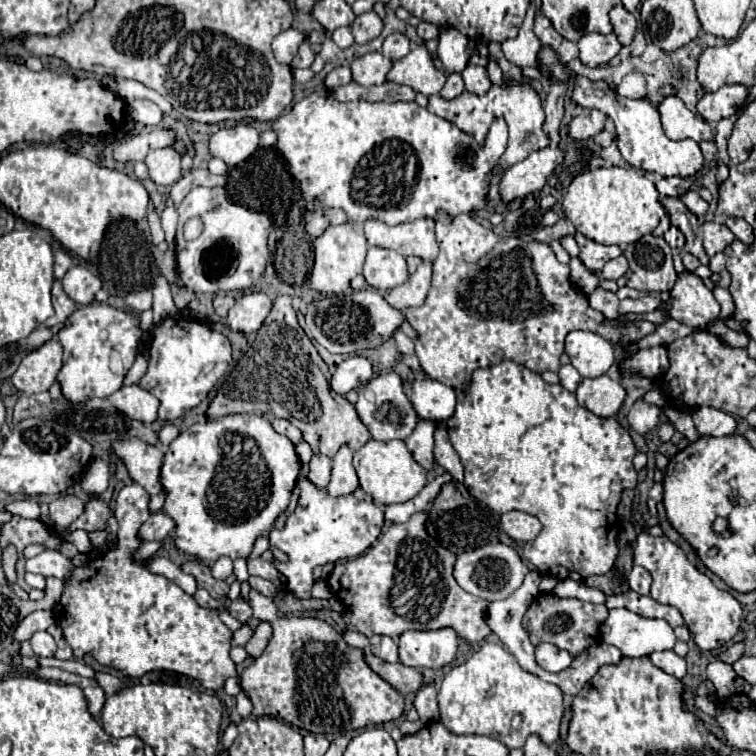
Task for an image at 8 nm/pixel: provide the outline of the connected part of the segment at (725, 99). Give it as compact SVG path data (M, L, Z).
M742 84L722 86L716 92L704 94L698 102L698 112L708 122L718 122L722 118L730 118L738 112L748 96L748 88Z

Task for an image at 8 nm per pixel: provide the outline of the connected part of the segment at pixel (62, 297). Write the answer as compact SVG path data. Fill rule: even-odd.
M56 280L54 286L52 286L52 304L54 304L54 310L56 310L56 312L54 312L52 318L48 318L48 320L44 322L48 328L66 322L68 316L76 310L76 302L66 296L66 292L62 290L62 284L60 284L58 280Z

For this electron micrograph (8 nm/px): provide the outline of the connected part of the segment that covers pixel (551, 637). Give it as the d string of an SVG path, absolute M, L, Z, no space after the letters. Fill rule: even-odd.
M542 592L534 598L528 612L522 618L522 626L530 636L530 642L536 646L540 642L550 642L566 652L570 652L572 658L582 654L586 648L596 644L600 640L600 624L606 620L608 608L604 604L592 604L576 598L560 598L552 592Z

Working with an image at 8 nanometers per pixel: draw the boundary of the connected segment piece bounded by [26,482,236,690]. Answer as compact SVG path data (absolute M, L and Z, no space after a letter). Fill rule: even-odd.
M136 482L120 490L114 510L114 516L120 526L116 534L118 536L116 546L110 552L104 552L100 558L92 560L88 566L72 568L72 562L64 554L56 550L44 550L38 556L26 560L26 570L64 580L64 592L60 604L54 610L54 616L64 632L66 642L72 646L76 658L90 654L102 666L120 670L130 678L140 678L152 670L170 670L200 680L200 684L208 690L220 690L228 676L236 676L236 664L230 660L228 654L232 648L230 644L232 630L218 618L218 610L208 610L198 606L192 596L182 592L182 588L178 588L174 582L170 582L164 576L152 574L146 564L134 558L138 546L142 544L138 538L138 528L150 516L148 502L150 502L150 494Z

